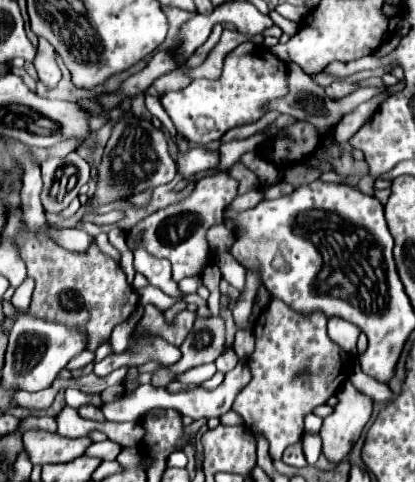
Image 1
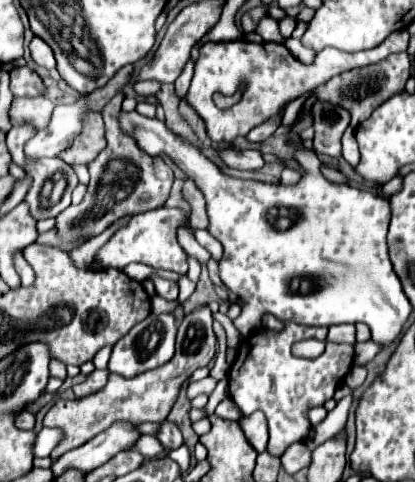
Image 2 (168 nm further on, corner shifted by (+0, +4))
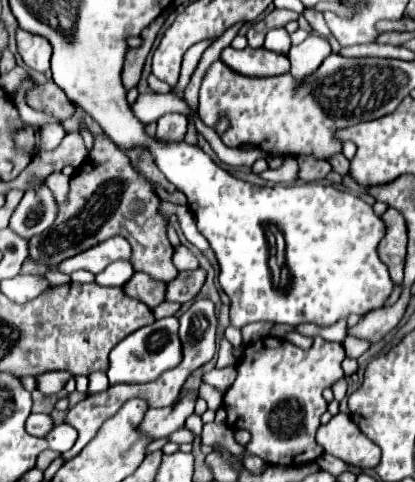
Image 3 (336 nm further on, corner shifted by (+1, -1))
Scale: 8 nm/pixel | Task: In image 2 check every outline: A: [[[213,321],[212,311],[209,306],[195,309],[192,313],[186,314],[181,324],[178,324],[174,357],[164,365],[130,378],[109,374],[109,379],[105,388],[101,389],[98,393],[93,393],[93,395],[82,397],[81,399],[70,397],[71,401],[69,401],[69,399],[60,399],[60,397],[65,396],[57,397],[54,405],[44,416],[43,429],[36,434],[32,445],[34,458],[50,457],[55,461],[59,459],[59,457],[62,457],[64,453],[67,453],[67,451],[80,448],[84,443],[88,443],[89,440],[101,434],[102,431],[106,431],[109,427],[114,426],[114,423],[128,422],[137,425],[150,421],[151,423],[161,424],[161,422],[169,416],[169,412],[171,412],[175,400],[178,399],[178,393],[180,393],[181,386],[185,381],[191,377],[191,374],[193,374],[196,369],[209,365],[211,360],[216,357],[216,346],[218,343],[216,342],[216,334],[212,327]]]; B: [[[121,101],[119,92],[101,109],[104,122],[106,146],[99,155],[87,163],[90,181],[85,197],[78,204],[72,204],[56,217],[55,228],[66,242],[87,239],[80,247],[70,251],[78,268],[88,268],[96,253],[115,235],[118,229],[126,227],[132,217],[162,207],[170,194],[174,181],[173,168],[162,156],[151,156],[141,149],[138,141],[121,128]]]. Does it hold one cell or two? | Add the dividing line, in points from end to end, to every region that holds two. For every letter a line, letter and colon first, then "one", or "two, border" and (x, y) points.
A: two, border (44, 426), (57, 428), (61, 432), (60, 440), (49, 452), (50, 456)
B: two, border (134, 215), (129, 214), (115, 220), (101, 232), (87, 239)

